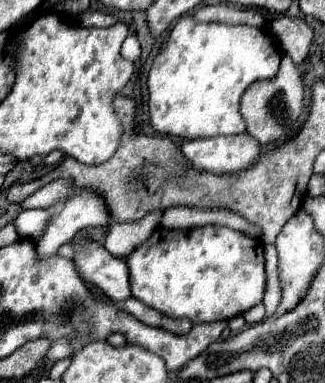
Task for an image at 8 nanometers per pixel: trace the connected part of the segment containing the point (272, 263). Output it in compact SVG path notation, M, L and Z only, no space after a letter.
M275 246L264 247L264 258L267 260L267 288L263 296L263 304L267 310L267 316L271 316L281 300L281 286L279 286L279 276L277 276L277 254Z

